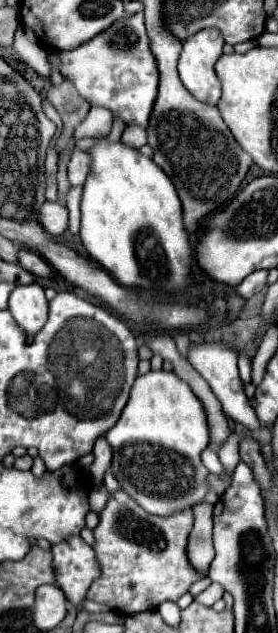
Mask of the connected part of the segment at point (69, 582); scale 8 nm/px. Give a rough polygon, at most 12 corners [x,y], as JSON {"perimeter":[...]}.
{"perimeter":[[76,535],[52,545],[56,585],[80,607],[100,577],[94,549]]}

